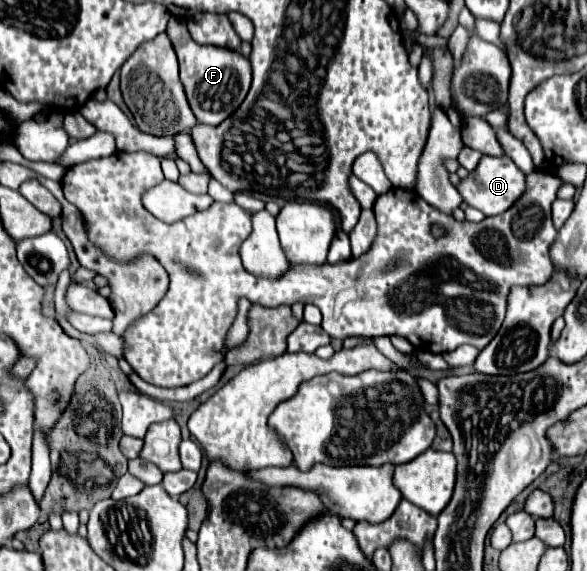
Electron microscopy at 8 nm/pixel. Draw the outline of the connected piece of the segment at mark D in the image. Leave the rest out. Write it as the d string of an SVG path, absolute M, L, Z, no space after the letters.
M482 156L476 170L470 172L470 176L460 182L458 192L462 194L464 202L470 204L472 208L478 208L486 216L498 216L506 212L526 192L526 174L522 174L522 170L518 170L518 166L514 166L514 162L510 162L510 158L506 156L502 158Z

